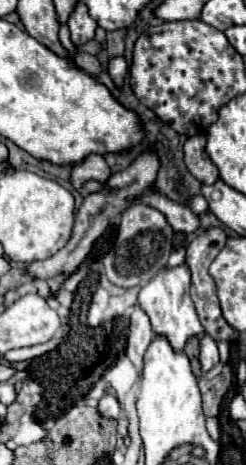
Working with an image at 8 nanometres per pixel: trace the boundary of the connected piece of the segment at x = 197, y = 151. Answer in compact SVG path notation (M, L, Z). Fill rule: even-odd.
M194 135L188 137L188 141L184 143L184 161L188 171L206 185L212 185L220 175L216 165L212 163L212 159L206 153L206 137L204 135Z

